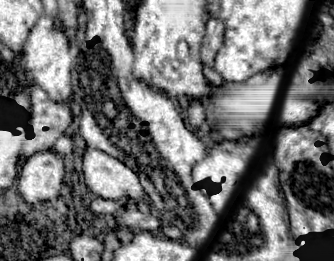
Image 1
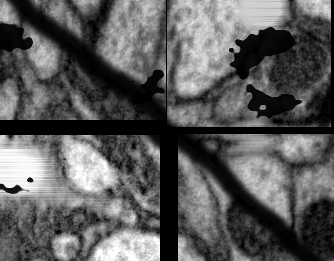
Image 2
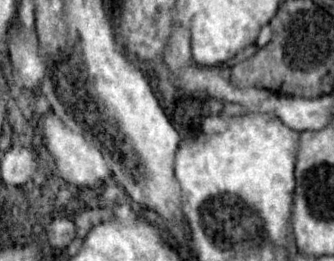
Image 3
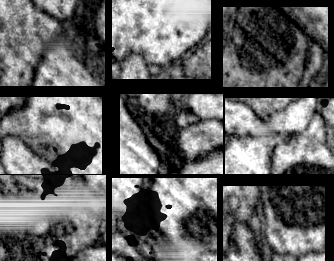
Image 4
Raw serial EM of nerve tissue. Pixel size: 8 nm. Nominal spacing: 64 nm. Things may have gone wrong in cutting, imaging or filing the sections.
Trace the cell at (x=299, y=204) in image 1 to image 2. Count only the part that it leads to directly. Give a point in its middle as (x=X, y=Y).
(x=325, y=230)

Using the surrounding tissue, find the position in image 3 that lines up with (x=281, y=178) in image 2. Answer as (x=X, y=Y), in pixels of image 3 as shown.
(x=282, y=141)

